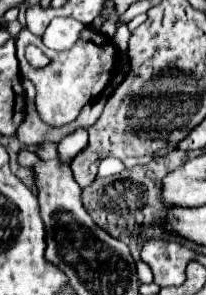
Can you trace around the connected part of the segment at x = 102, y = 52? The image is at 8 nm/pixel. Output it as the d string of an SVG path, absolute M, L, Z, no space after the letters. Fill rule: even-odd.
M85 28L79 42L67 50L67 52L49 52L47 56L51 58L51 62L43 68L33 68L25 57L25 49L31 43L31 40L41 40L37 36L33 36L27 29L21 30L16 39L16 56L19 61L20 74L29 78L35 84L36 98L35 105L39 111L41 119L55 127L60 127L67 122L73 122L81 108L93 100L97 94L101 94L101 90L109 84L111 80L111 68L115 64L115 48L111 46L111 42L107 42L107 38L103 40L103 44L95 42L95 36L103 36L91 28Z

